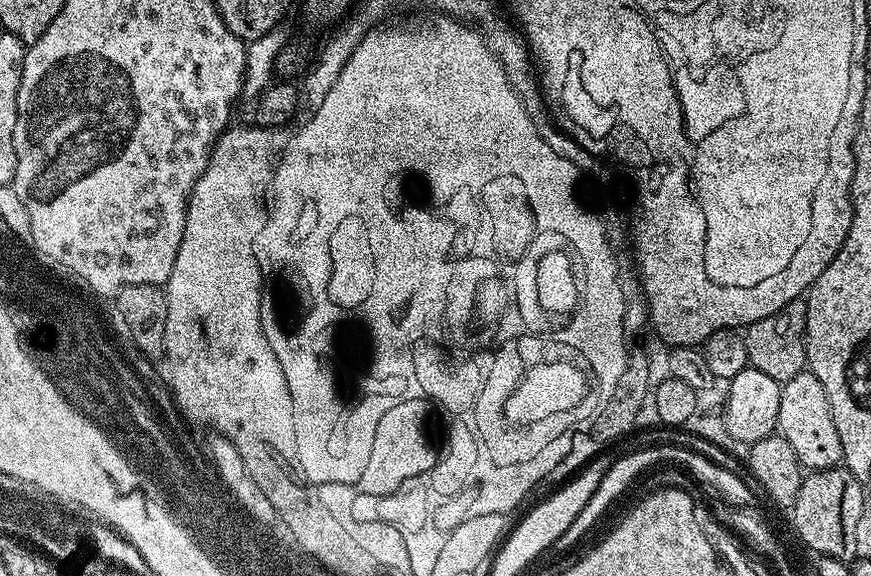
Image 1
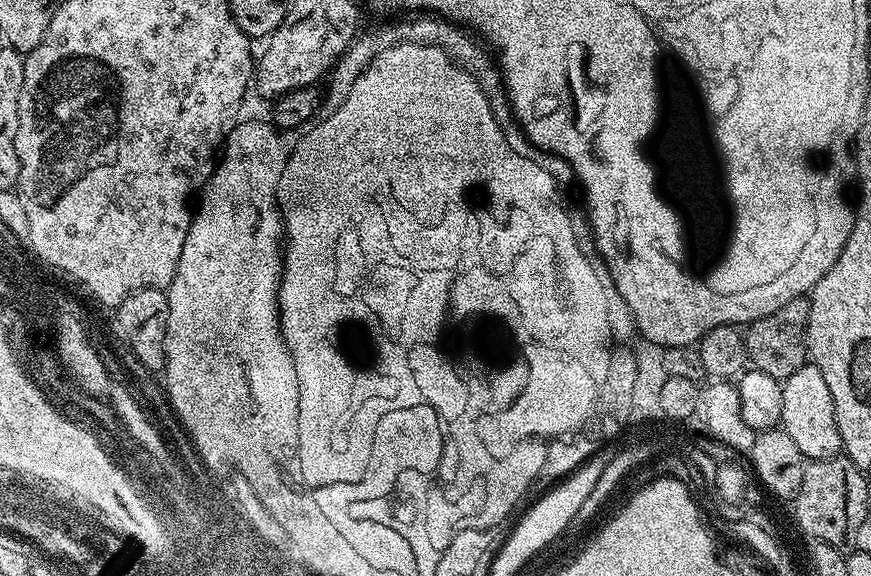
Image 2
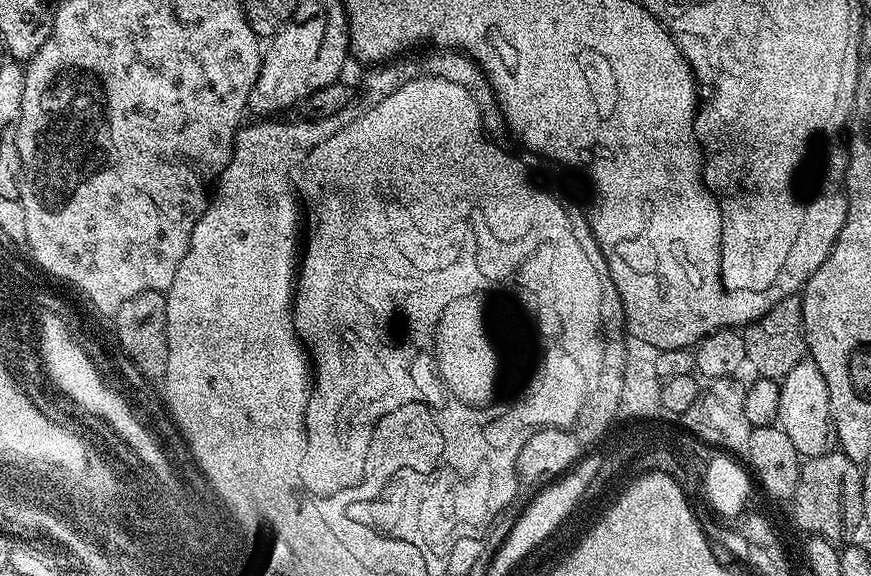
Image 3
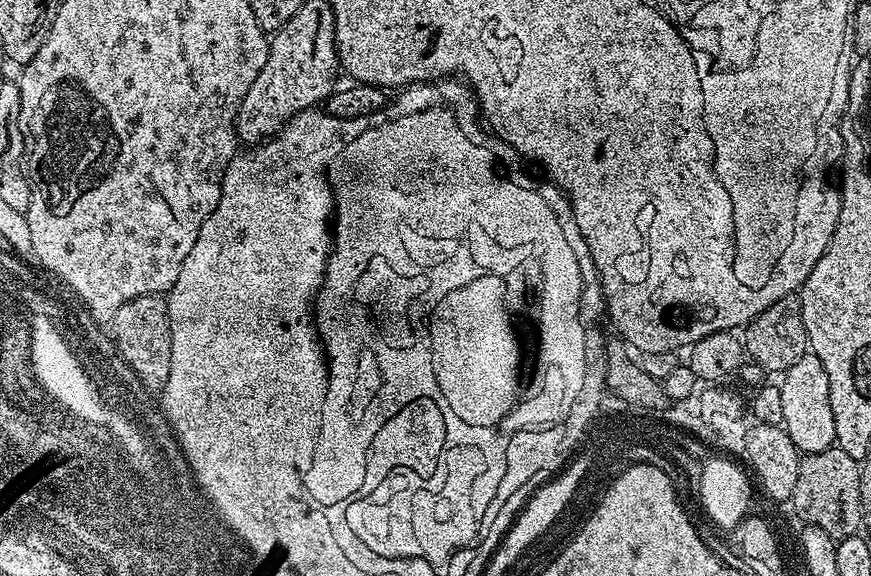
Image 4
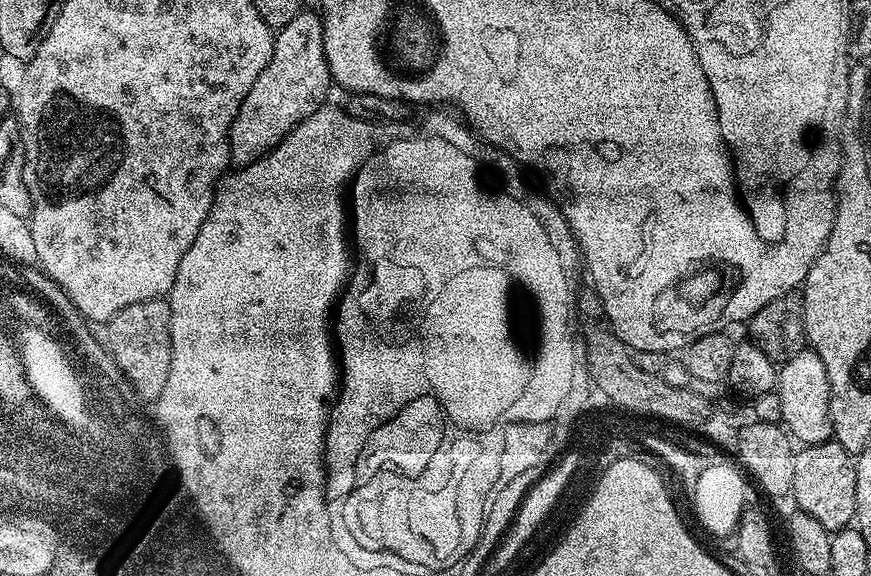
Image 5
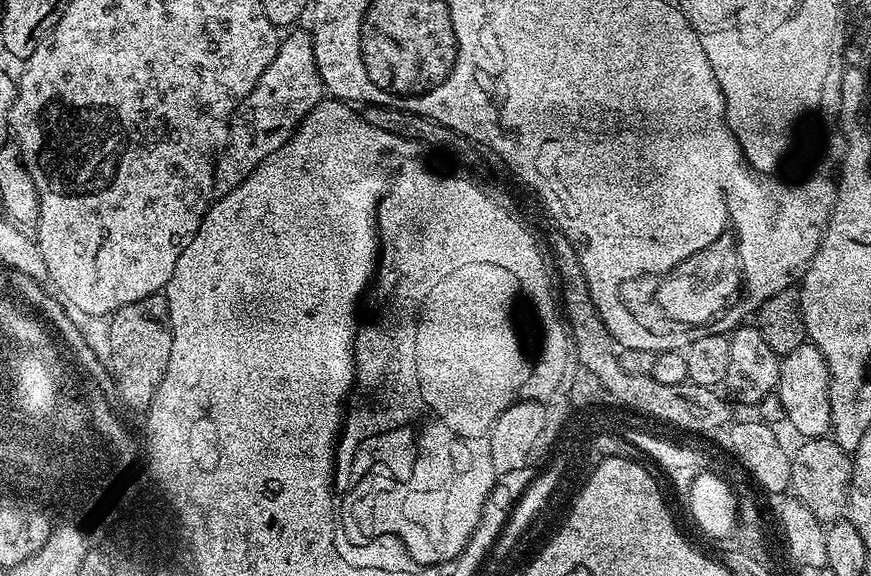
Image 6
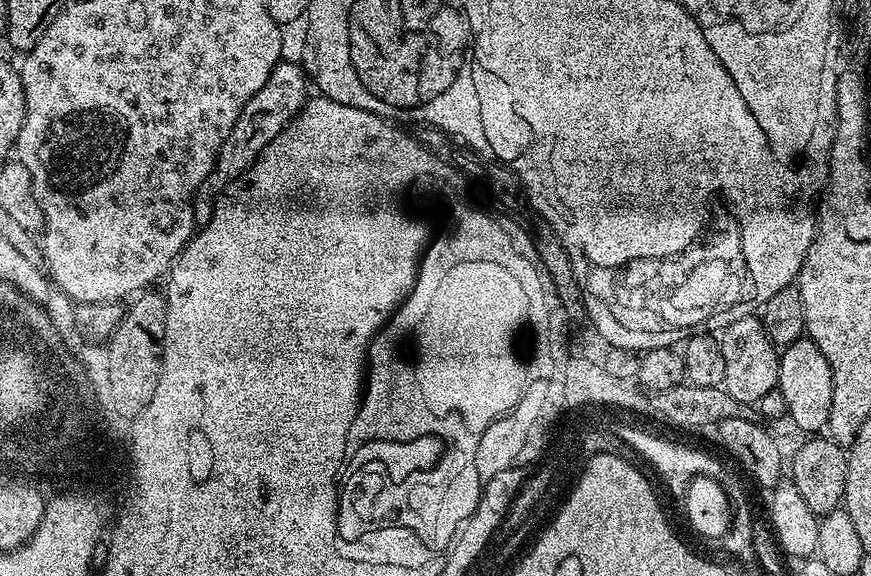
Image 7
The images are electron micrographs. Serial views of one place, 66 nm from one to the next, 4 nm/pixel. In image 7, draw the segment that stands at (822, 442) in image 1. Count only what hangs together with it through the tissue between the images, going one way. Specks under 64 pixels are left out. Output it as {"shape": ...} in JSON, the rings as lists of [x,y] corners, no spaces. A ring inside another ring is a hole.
{"shape":[[[795,340],[780,352],[778,378],[778,387],[782,390],[788,407],[787,419],[793,420],[802,431],[808,432],[804,434],[823,433],[828,426],[832,401],[832,371],[830,362],[826,362],[826,354],[822,354],[822,350],[818,350],[812,340]]]}

